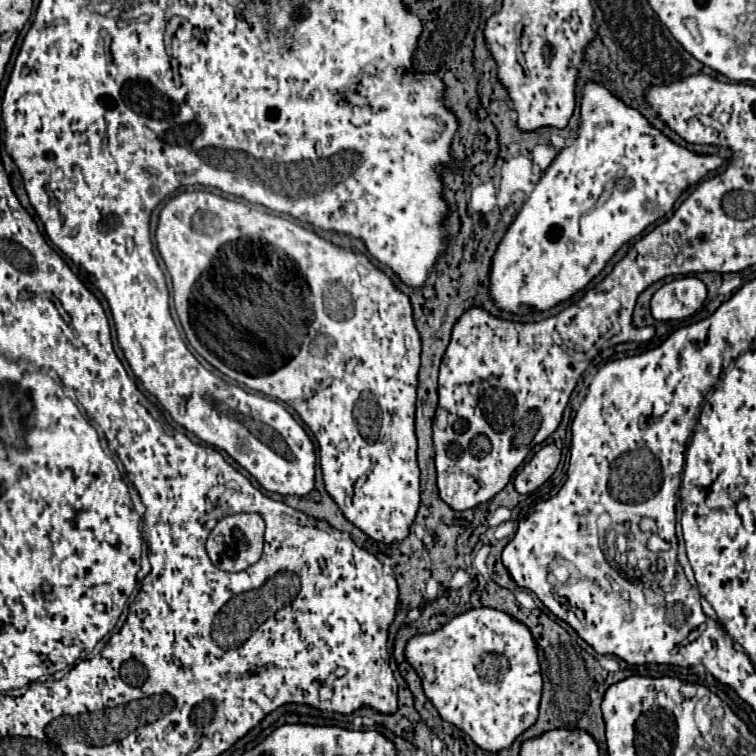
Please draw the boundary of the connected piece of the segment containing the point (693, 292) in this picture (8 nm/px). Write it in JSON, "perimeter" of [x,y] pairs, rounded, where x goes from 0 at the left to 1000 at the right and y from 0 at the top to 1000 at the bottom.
{"perimeter":[[[919,365],[893,368],[877,376],[861,394],[866,423],[901,423],[919,415],[935,394],[933,376]]]}

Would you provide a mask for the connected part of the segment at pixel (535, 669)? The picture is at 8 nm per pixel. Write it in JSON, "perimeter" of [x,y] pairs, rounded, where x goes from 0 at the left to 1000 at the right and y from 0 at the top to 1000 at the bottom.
{"perimeter":[[[626,804],[602,815],[591,828],[570,839],[552,839],[536,852],[536,873],[554,892],[560,915],[581,947],[612,966],[636,992],[660,995],[676,989],[684,974],[710,955],[716,926],[716,881],[710,849],[694,825],[655,804]]]}

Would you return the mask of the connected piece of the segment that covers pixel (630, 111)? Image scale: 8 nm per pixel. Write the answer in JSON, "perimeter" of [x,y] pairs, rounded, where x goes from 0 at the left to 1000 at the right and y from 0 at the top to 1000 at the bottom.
{"perimeter":[[[779,108],[769,130],[766,183],[755,196],[742,198],[694,265],[684,288],[665,312],[649,354],[649,392],[663,410],[694,415],[726,410],[774,381],[803,349],[803,344],[858,296],[877,288],[901,254],[954,220],[956,206],[922,206],[890,190],[866,172],[840,143],[827,140],[795,111]]]}

